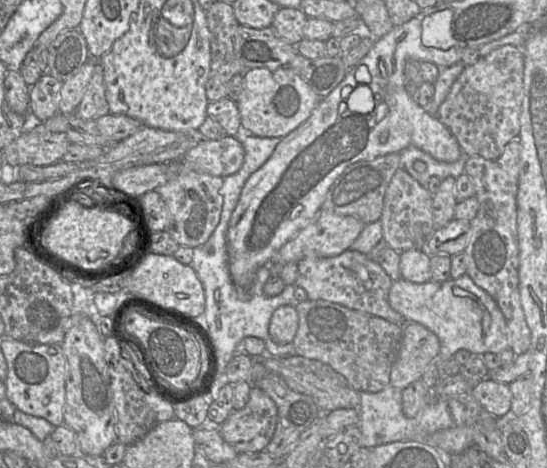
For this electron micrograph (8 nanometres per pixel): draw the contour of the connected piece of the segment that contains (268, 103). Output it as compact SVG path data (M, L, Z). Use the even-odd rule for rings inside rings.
M290 67L254 68L243 75L243 88L236 101L242 131L258 137L288 135L311 115L322 98Z

